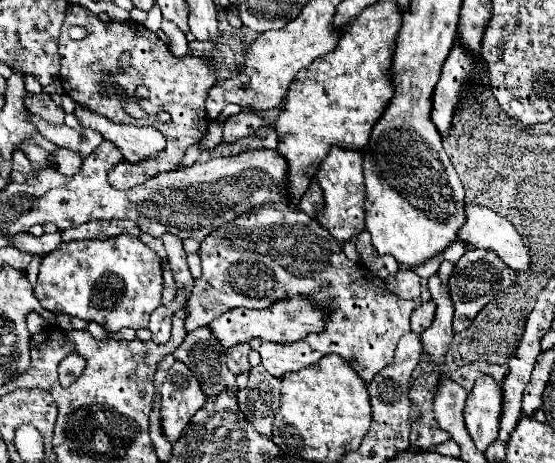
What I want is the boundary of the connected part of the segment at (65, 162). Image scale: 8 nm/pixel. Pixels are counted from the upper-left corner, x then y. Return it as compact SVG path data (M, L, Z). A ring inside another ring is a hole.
M59 146L55 152L53 152L53 164L65 174L65 176L73 176L77 172L77 168L81 166L81 156L77 152L71 152L63 146Z

